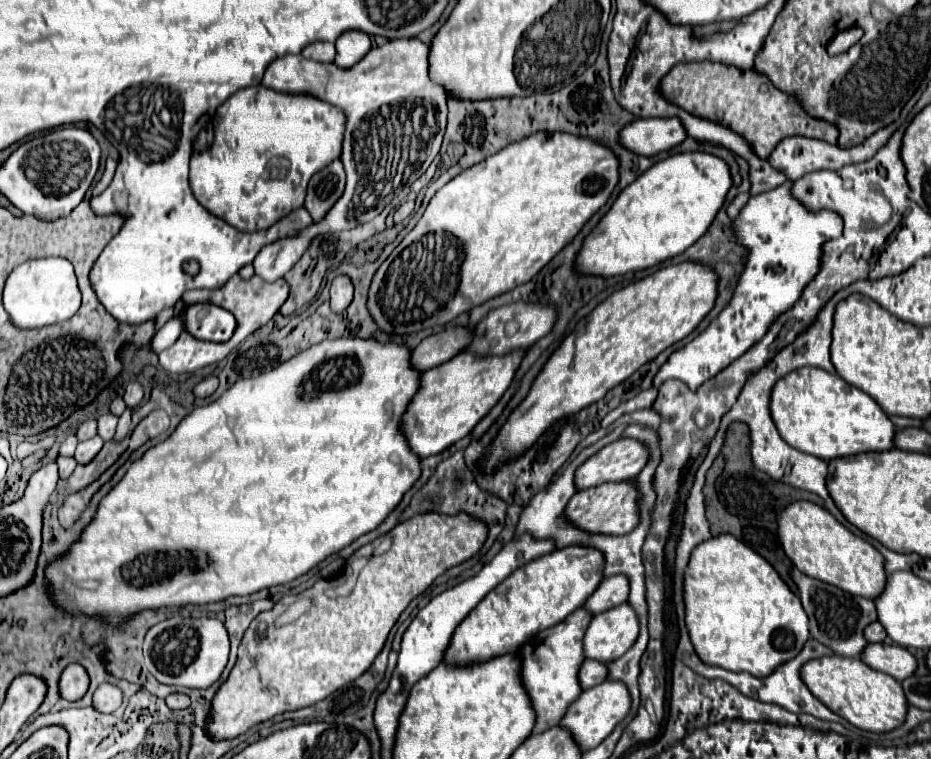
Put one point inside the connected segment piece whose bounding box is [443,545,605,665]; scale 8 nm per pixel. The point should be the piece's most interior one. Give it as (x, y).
(538, 595)

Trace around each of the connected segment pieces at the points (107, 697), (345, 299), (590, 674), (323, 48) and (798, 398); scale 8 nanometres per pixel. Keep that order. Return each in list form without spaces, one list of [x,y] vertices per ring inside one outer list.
[[[103,683],[93,693],[93,707],[101,713],[113,713],[123,701],[123,691],[113,683]]]
[[[337,275],[331,283],[331,311],[343,313],[353,299],[353,285],[347,275]]]
[[[585,659],[583,667],[579,671],[579,683],[583,689],[589,689],[589,687],[603,683],[607,679],[607,675],[609,675],[609,671],[607,671],[605,663],[595,661],[595,659]]]
[[[317,41],[317,43],[311,43],[309,47],[305,47],[301,51],[301,55],[305,59],[313,59],[313,61],[319,61],[319,63],[329,63],[335,57],[335,45],[333,43]]]
[[[801,367],[773,387],[771,415],[781,437],[795,449],[831,461],[869,451],[895,449],[897,427],[865,391],[823,369]]]

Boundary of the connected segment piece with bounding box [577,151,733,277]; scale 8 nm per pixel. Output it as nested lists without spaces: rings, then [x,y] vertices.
[[[687,151],[657,161],[641,179],[619,193],[607,215],[585,237],[577,257],[579,271],[611,277],[641,271],[681,255],[707,233],[731,187],[731,169],[717,155]]]

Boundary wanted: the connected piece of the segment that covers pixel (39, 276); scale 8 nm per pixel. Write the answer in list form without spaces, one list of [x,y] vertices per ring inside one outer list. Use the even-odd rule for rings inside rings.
[[[61,257],[33,259],[33,261],[21,263],[19,267],[13,269],[13,273],[9,275],[9,279],[5,283],[3,305],[5,305],[5,311],[9,313],[13,325],[21,327],[21,329],[53,325],[53,323],[73,317],[81,305],[81,291],[77,289],[73,265]],[[51,301],[53,301],[53,305],[51,305]]]

